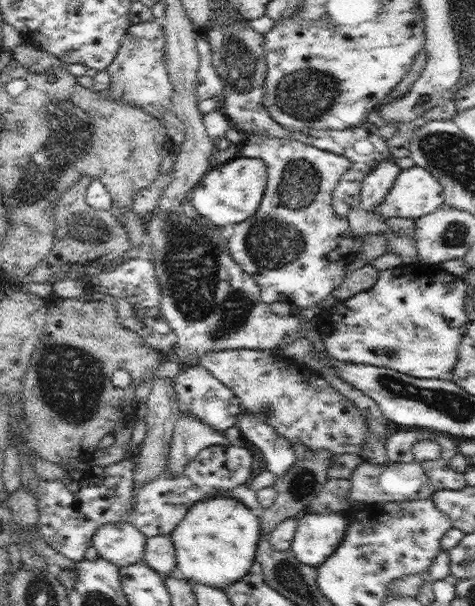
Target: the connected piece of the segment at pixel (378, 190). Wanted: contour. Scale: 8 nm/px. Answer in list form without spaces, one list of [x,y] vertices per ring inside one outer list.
[[[387,159],[365,175],[360,193],[360,207],[365,211],[375,213],[377,207],[389,195],[395,179],[402,170],[395,161],[394,159]]]

